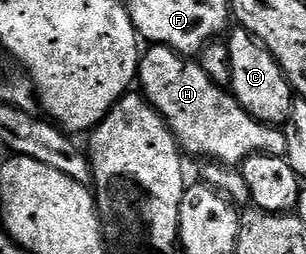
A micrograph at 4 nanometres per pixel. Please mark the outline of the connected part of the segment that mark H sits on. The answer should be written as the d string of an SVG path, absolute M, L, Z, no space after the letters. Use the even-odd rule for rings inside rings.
M151 45L142 52L137 83L138 86L143 86L143 98L157 109L159 116L167 122L167 128L175 134L175 142L188 156L204 155L202 158L207 161L242 165L251 155L284 157L287 154L285 137L280 128L270 127L268 123L257 121L252 115L245 113L245 109L235 100L230 90L218 87L207 76L205 69L199 67L198 62L180 55L171 47Z

